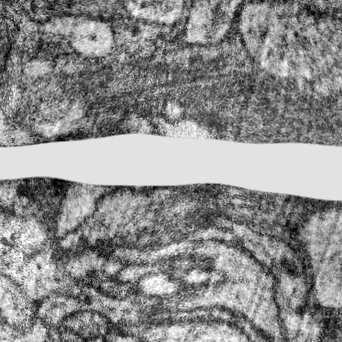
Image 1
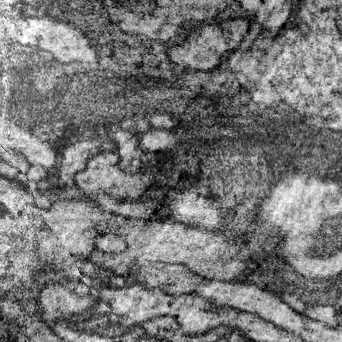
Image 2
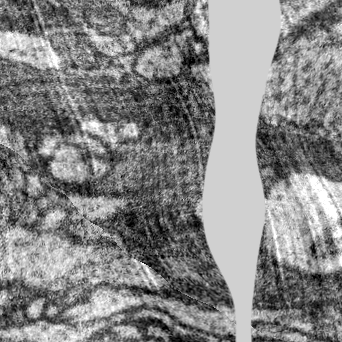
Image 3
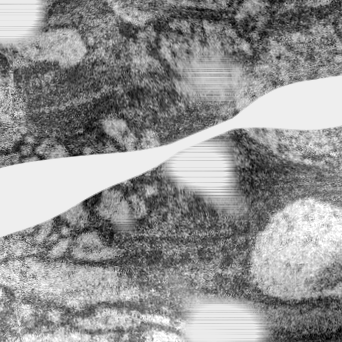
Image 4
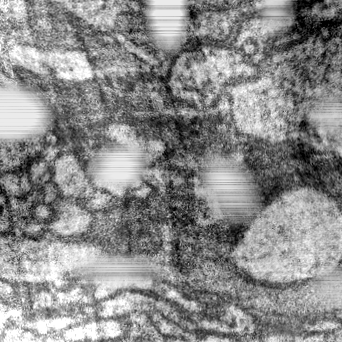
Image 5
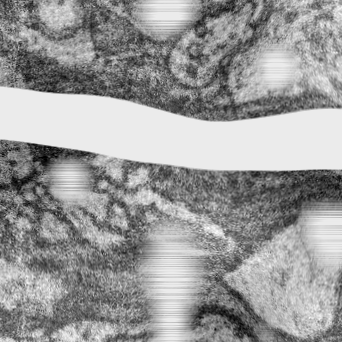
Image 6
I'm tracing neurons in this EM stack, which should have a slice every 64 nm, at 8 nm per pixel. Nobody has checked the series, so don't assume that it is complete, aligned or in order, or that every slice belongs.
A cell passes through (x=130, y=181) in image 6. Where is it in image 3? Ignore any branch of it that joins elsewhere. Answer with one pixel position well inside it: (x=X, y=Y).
(x=133, y=132)

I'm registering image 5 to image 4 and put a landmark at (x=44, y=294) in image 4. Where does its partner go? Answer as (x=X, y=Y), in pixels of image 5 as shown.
(x=42, y=271)

